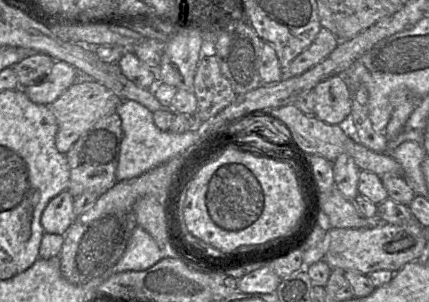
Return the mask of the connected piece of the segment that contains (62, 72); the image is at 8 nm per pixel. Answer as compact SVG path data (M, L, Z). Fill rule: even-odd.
M54 61L48 75L39 83L20 87L36 104L50 105L78 80L78 71L64 61Z

